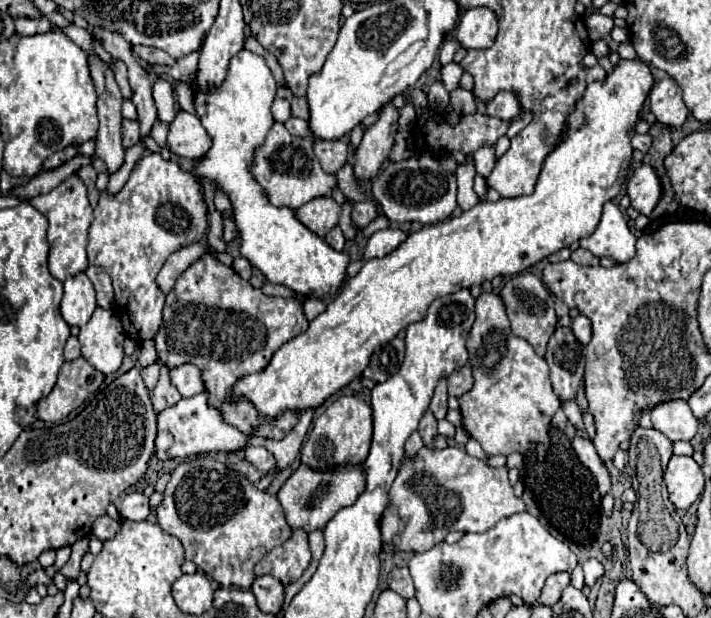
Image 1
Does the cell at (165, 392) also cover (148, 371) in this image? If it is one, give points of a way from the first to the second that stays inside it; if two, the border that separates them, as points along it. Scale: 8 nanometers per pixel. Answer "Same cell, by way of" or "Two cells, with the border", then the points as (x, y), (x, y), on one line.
Two cells, with the border (150, 393), (156, 388), (156, 385), (158, 384), (161, 366)

